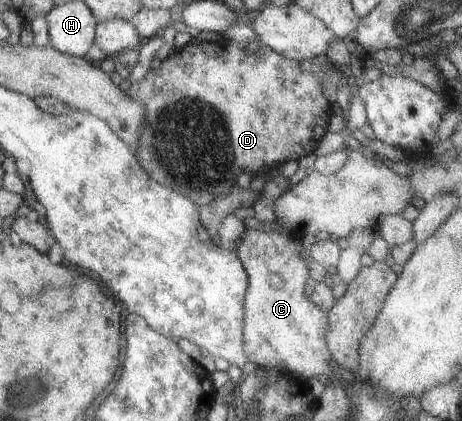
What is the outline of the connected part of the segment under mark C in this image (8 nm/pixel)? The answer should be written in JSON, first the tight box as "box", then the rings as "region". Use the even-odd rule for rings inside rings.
{"box":[234,229,341,380],"region":[[[245,229],[238,234],[234,254],[247,276],[243,296],[242,352],[246,360],[257,367],[282,365],[286,374],[291,372],[306,378],[324,375],[329,380],[338,380],[341,378],[339,371],[327,372],[325,368],[331,357],[324,340],[327,312],[336,298],[323,281],[317,282],[309,297],[304,296],[308,270],[300,248],[299,238],[277,232]]]}

